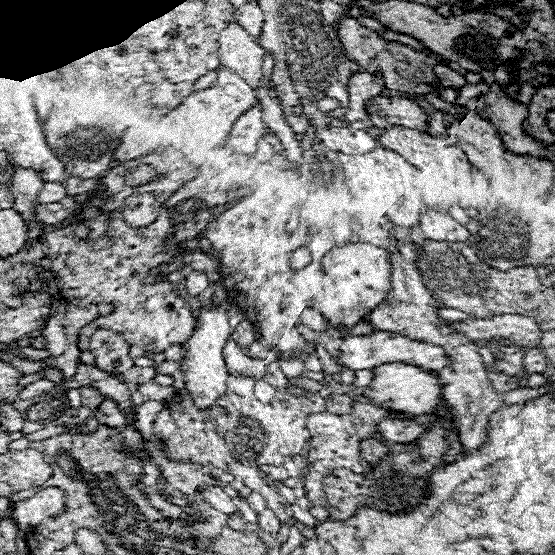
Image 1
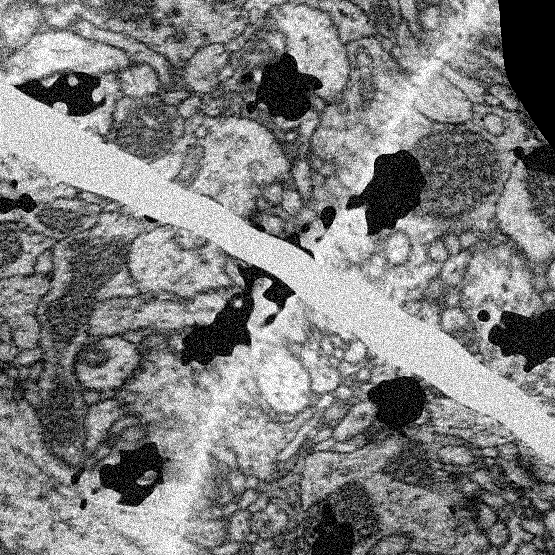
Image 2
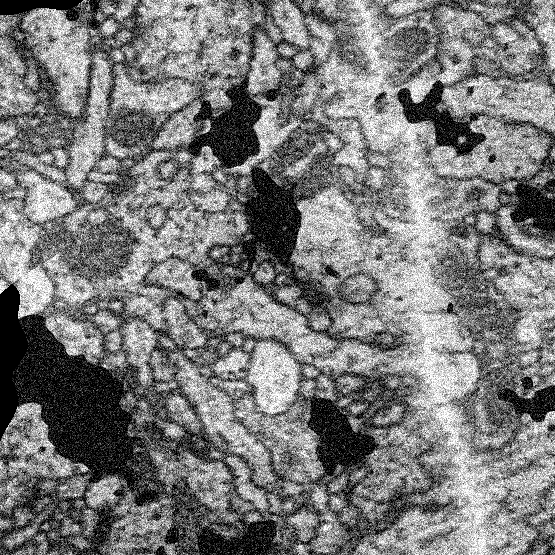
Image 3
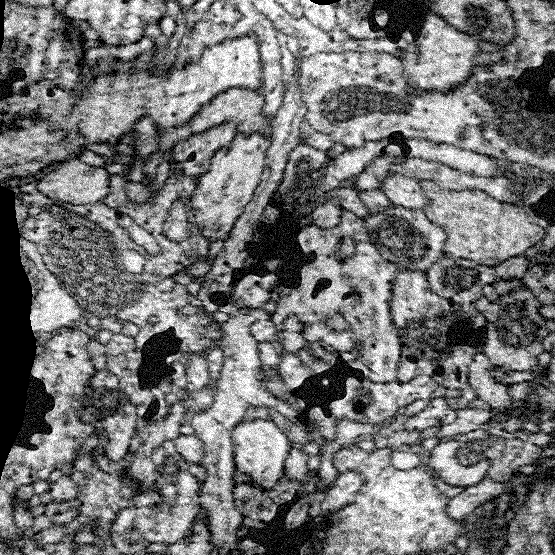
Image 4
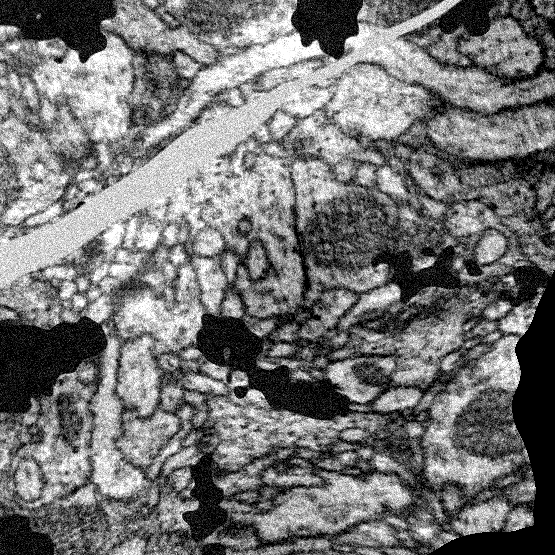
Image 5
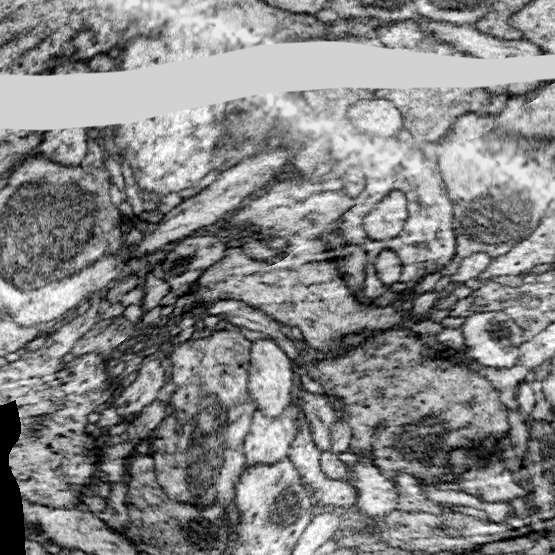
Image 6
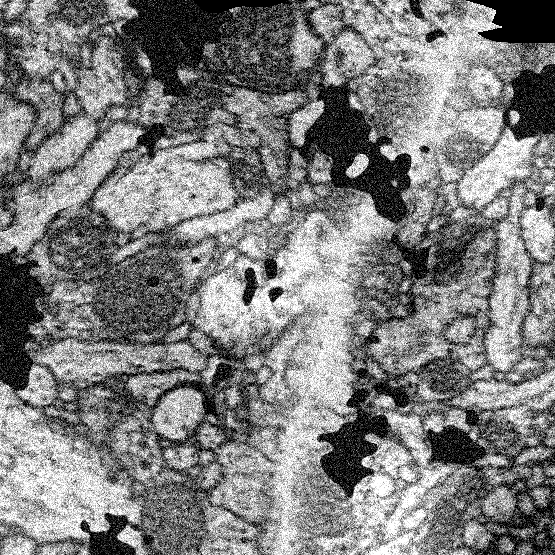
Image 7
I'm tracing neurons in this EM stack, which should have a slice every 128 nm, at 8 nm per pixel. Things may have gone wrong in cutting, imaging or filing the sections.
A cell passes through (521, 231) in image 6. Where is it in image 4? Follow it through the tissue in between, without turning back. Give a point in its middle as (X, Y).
(439, 339)

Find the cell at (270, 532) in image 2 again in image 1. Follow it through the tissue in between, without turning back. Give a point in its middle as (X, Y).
(219, 499)

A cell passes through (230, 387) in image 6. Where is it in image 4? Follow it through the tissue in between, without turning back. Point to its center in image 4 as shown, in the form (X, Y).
(165, 523)

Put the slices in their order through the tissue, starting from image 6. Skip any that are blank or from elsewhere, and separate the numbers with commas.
6, 5, 4, 2, 3, 1, 7

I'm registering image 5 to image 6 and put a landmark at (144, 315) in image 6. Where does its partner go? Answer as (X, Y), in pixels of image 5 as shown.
(69, 293)

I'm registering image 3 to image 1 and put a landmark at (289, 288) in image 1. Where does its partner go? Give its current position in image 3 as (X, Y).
(362, 277)

